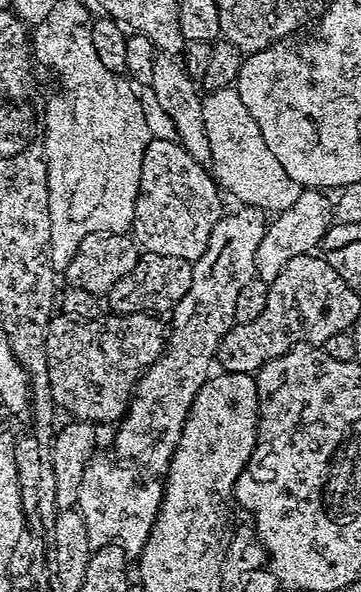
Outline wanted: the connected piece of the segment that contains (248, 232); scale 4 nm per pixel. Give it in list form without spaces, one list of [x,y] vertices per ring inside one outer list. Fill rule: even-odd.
[[[241,205],[238,209],[233,214],[221,213],[218,224],[214,224],[206,252],[192,263],[190,292],[170,312],[172,326],[170,322],[164,353],[140,378],[127,414],[115,427],[117,452],[124,458],[136,458],[137,464],[148,473],[145,475],[167,475],[194,396],[198,396],[210,377],[220,338],[237,323],[234,307],[238,292],[256,277],[258,244],[262,244],[266,218],[253,206]]]

